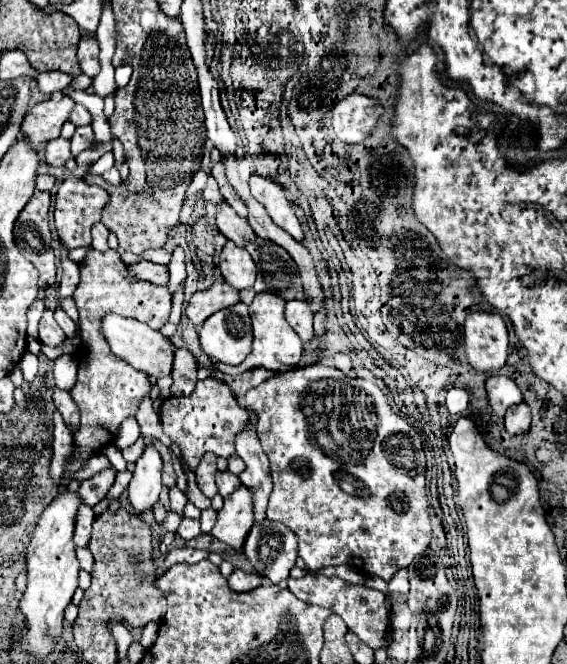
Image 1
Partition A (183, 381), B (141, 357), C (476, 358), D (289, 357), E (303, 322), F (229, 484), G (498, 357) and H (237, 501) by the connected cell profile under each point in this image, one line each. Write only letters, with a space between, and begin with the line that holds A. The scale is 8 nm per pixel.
A
B
C G
D
E
F
H

